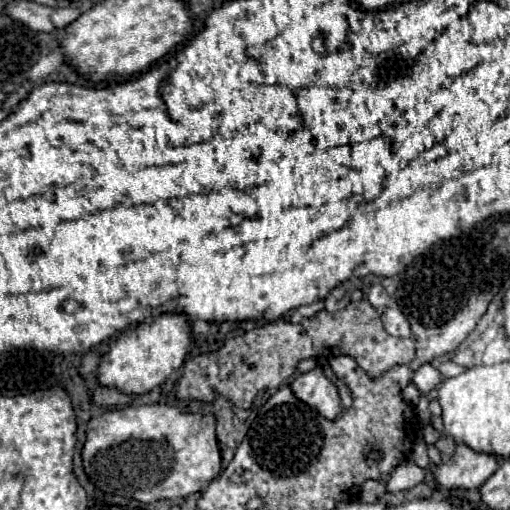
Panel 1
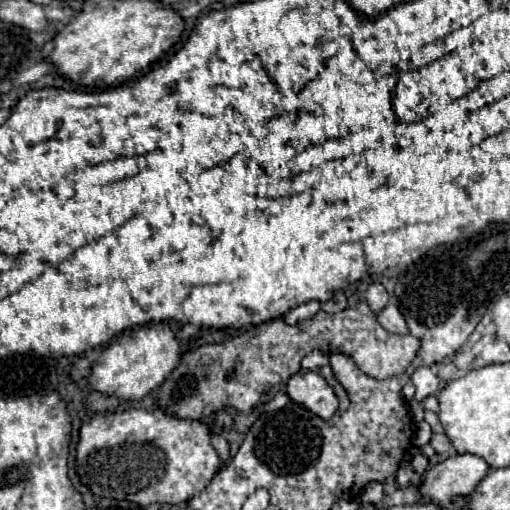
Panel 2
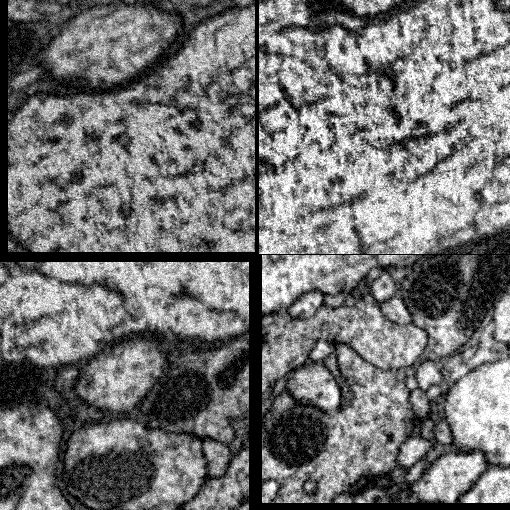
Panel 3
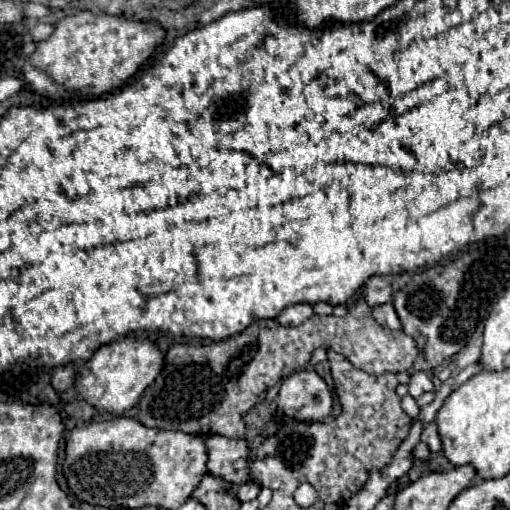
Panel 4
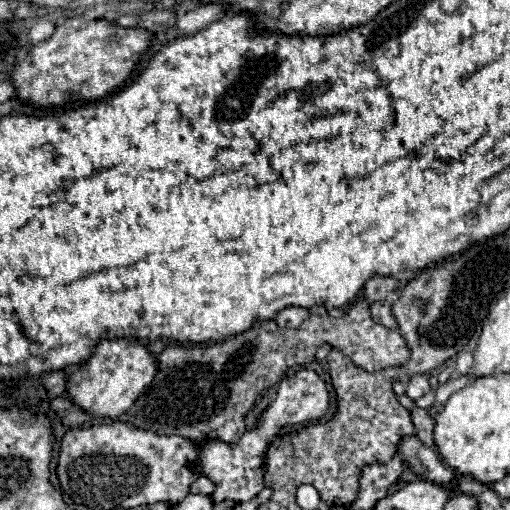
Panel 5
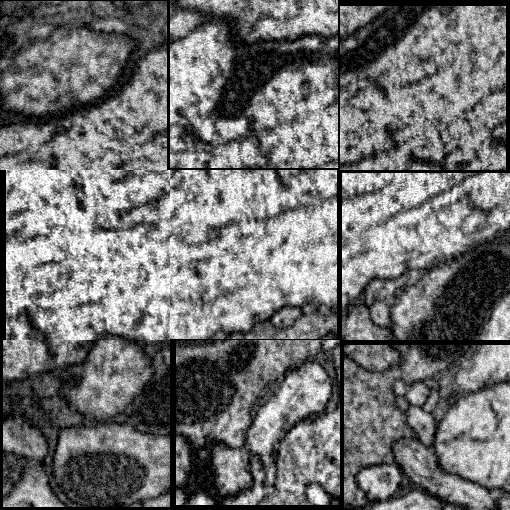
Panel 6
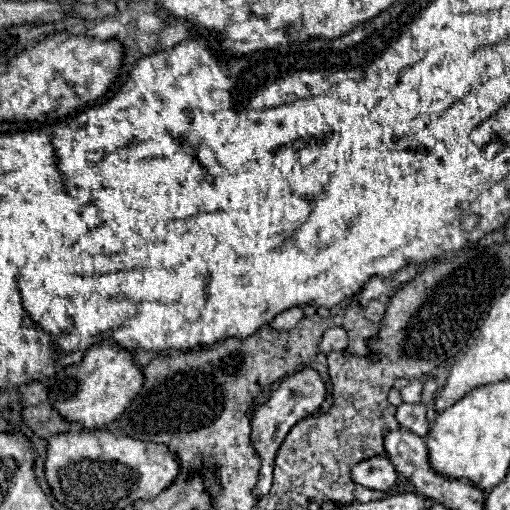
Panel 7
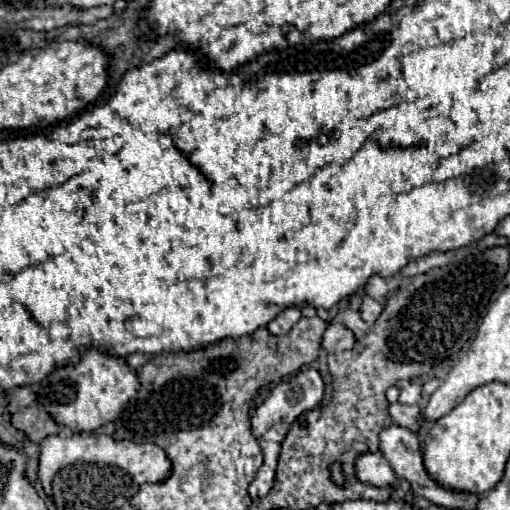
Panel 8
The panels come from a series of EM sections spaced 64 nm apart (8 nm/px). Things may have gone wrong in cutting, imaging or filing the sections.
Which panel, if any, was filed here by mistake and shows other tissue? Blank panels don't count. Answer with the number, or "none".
none

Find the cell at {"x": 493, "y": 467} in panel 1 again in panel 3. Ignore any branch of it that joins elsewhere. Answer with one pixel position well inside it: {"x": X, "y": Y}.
{"x": 446, "y": 479}

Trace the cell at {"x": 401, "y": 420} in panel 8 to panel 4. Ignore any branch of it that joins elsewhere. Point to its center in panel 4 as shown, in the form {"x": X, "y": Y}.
{"x": 430, "y": 436}

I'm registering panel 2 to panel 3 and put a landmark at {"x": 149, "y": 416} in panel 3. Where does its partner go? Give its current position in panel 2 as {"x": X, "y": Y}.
{"x": 155, "y": 410}

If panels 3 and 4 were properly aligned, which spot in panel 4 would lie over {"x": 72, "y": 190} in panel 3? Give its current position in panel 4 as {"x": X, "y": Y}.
{"x": 64, "y": 193}

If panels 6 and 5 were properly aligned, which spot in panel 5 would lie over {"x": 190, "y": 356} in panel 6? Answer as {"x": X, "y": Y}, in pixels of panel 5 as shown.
{"x": 185, "y": 362}

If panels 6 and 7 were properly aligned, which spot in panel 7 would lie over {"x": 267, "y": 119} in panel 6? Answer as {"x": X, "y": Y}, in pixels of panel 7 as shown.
{"x": 270, "y": 121}

